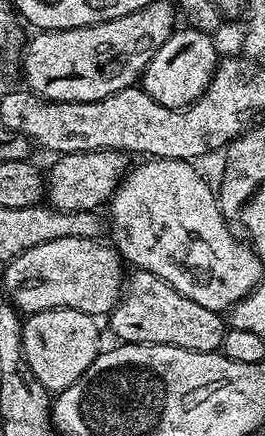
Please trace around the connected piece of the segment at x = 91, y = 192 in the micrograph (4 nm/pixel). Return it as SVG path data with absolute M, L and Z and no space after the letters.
M86 151L58 156L45 179L45 199L56 211L95 211L114 195L129 170L128 156L121 151Z

